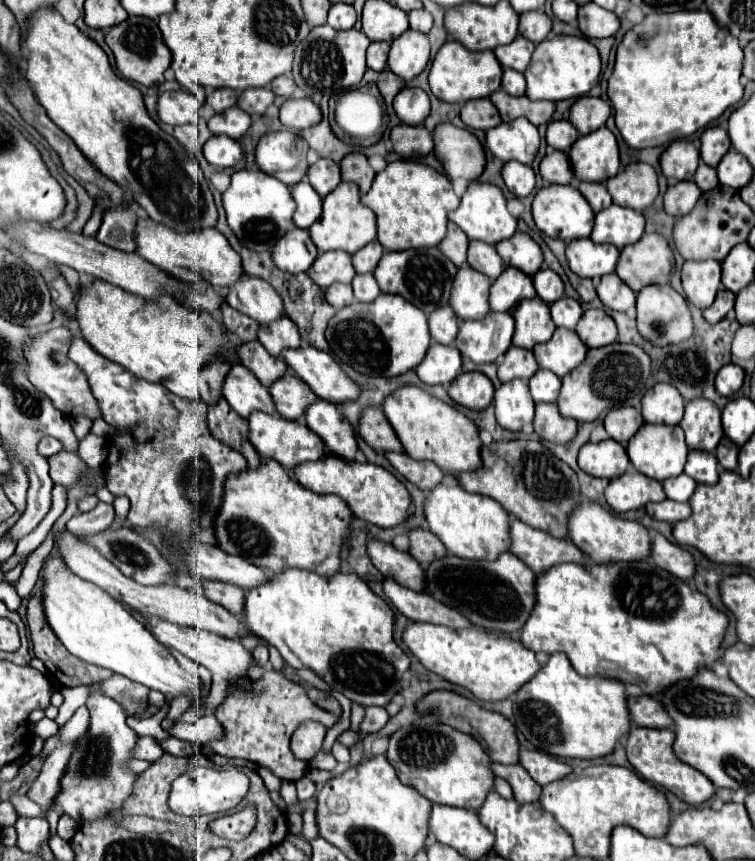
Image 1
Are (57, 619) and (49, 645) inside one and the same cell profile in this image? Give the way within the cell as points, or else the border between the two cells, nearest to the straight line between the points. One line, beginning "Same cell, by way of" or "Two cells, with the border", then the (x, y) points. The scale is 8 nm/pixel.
Two cells, with the border (36, 592), (41, 599), (41, 608), (44, 610), (45, 622), (48, 623), (49, 628), (58, 637), (61, 644), (78, 659), (100, 667)

